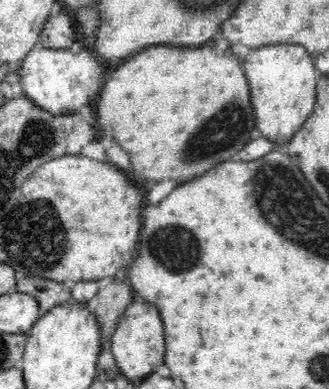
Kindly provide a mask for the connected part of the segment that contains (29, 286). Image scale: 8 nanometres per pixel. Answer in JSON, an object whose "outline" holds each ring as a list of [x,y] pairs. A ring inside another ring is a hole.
{"outline":[[[23,276],[17,280],[17,290],[30,293],[40,301],[40,316],[51,308],[70,301],[73,282],[57,281],[40,276]]]}

